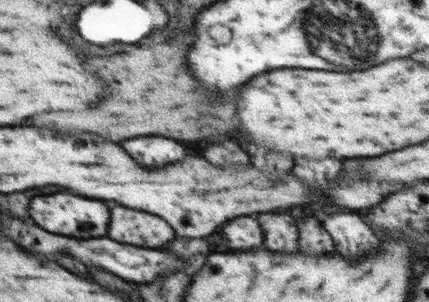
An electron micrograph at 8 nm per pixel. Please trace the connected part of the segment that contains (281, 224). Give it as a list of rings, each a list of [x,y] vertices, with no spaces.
[[[260,213],[260,227],[264,231],[264,245],[272,251],[298,251],[298,227],[290,215]]]

